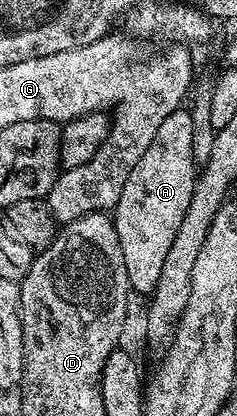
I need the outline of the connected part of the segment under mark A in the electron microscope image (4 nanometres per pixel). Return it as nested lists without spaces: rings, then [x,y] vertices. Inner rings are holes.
[[[178,109],[159,125],[155,141],[139,157],[139,165],[131,169],[131,177],[127,177],[127,185],[123,185],[123,193],[111,212],[119,249],[123,249],[123,261],[127,265],[129,286],[134,292],[152,293],[156,289],[167,253],[191,204],[194,182],[192,117],[188,110]]]

